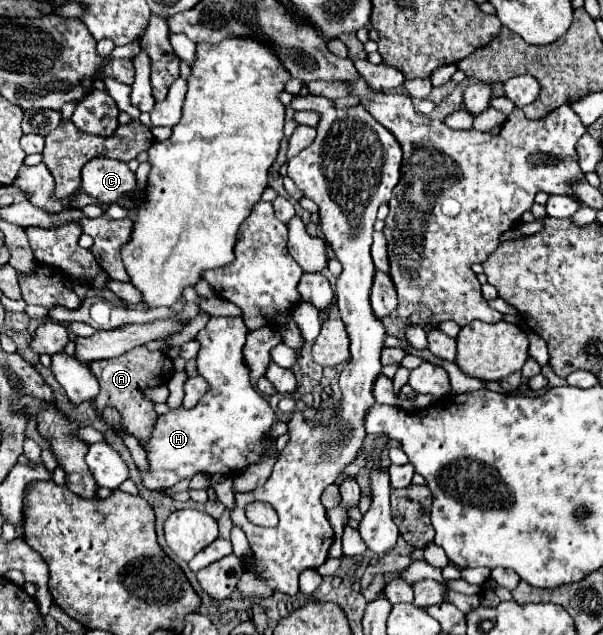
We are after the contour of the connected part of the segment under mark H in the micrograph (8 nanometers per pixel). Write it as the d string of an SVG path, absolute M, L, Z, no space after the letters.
M213 317L205 325L205 329L197 333L195 341L199 341L201 345L197 355L197 371L207 381L209 389L195 407L191 409L177 407L157 417L151 439L147 441L147 445L143 445L147 453L149 469L139 473L141 473L141 481L145 489L161 491L161 489L173 487L175 483L183 479L193 479L197 473L205 473L207 477L213 477L213 475L235 477L245 467L261 463L265 457L277 457L277 447L275 447L277 439L271 437L271 427L275 425L277 415L273 407L269 405L269 401L251 385L249 367L245 367L245 359L241 355L245 345L245 335L247 335L247 327L241 317Z

